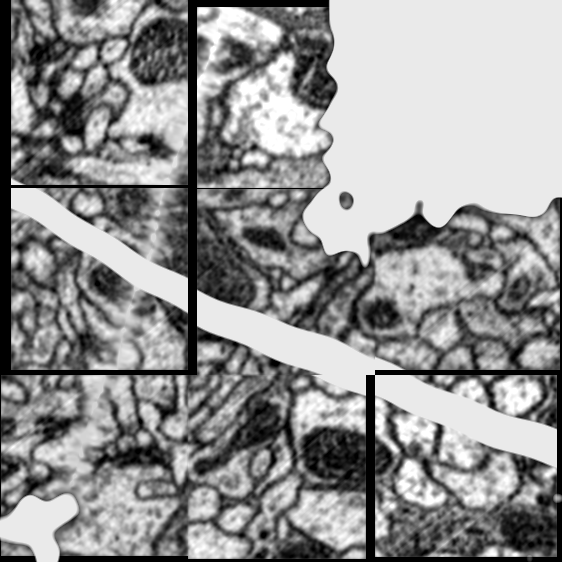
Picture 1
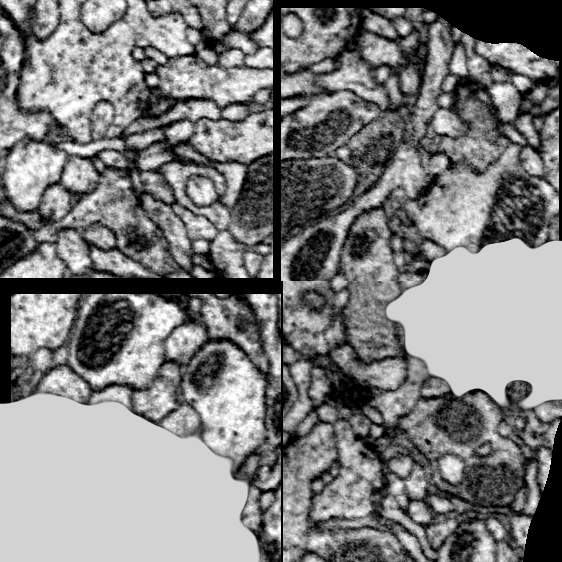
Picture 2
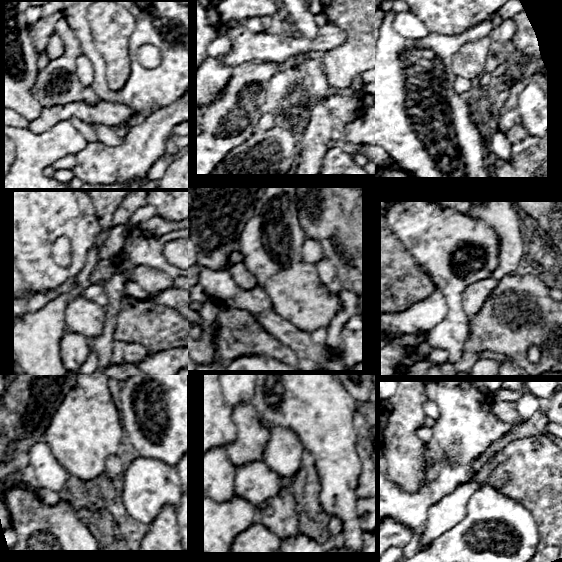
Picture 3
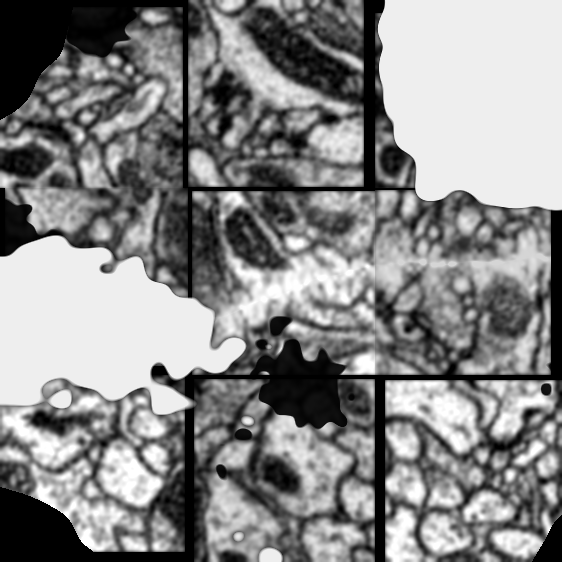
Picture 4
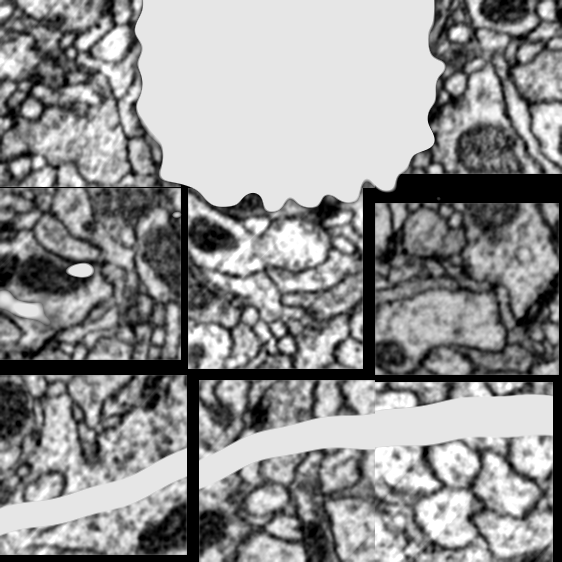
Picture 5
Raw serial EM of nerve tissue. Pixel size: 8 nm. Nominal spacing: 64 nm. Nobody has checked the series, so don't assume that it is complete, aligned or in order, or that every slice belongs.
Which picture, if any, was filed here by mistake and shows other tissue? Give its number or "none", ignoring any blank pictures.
none

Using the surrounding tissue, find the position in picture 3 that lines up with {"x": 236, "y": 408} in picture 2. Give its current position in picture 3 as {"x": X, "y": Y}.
{"x": 317, "y": 396}

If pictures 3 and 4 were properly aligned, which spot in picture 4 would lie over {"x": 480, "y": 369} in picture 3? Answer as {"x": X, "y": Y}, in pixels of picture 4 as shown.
{"x": 459, "y": 225}

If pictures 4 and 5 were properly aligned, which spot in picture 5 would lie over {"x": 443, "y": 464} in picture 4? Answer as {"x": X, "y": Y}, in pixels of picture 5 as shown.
{"x": 491, "y": 365}

